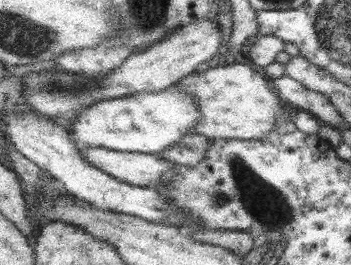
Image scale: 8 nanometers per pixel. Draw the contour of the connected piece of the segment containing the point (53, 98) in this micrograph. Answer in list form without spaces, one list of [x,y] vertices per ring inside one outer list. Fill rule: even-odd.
[[[198,19],[175,29],[167,38],[149,46],[141,53],[131,55],[113,73],[101,77],[83,77],[61,71],[57,67],[38,73],[30,72],[22,79],[24,81],[22,92],[31,109],[49,117],[59,117],[107,99],[137,95],[141,92],[165,91],[178,84],[180,79],[197,72],[203,63],[218,56],[221,41],[223,35],[218,23],[213,23],[210,19]]]

